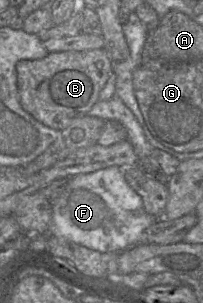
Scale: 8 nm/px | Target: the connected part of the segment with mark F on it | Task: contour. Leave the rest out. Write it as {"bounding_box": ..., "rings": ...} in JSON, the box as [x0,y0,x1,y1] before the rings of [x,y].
{"bounding_box":[48,166,158,252],"rings":[[[110,166],[68,179],[63,192],[53,201],[48,233],[89,249],[124,252],[142,242],[142,233],[158,217],[145,212],[141,197],[128,185],[122,169]]]}

